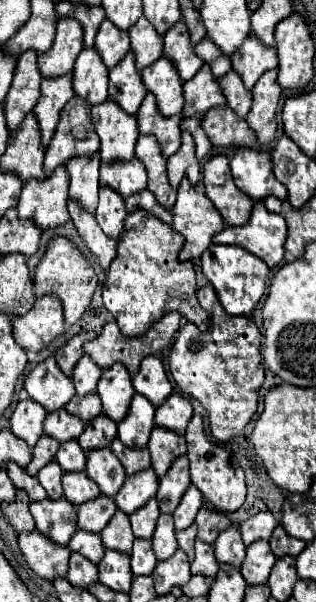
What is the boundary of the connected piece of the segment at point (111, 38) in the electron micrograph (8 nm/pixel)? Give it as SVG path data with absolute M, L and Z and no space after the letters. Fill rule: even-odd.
M105 19L95 37L95 47L103 57L103 63L111 69L129 51L129 33L123 29L117 29L109 19Z

